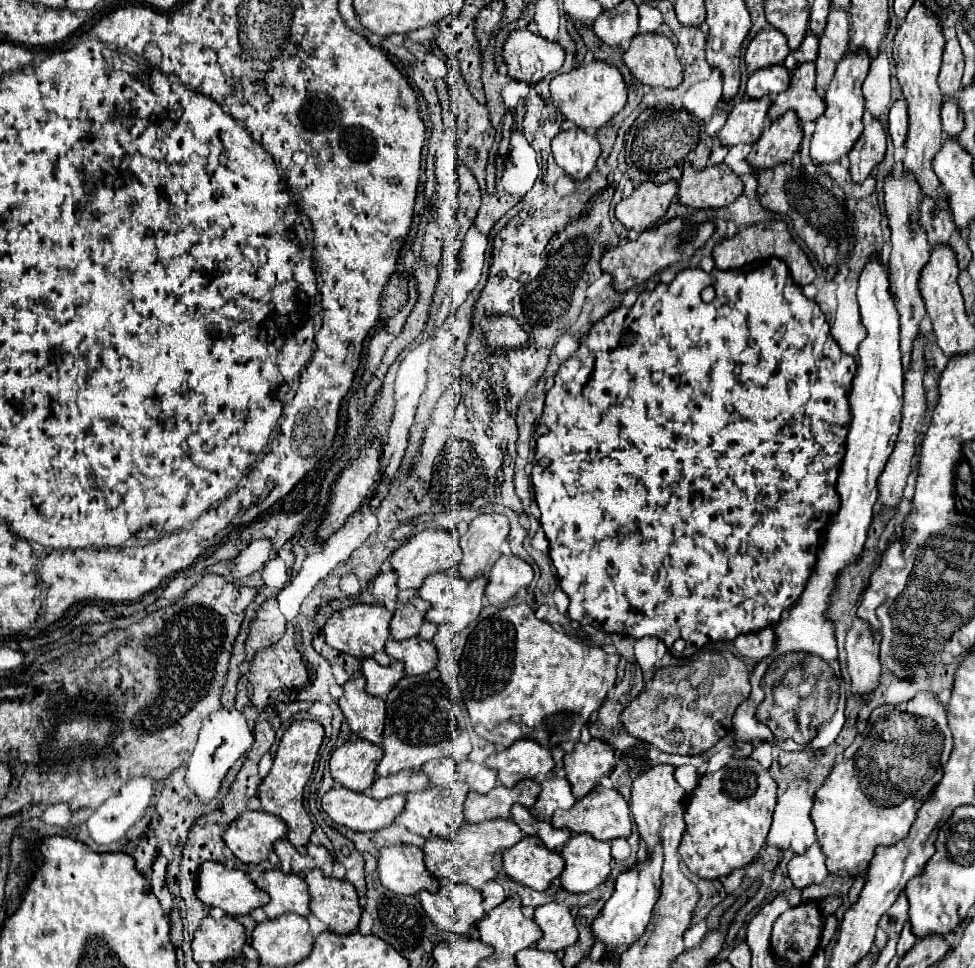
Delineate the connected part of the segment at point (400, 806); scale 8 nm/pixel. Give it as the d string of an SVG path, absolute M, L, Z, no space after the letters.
M346 787L330 789L322 797L322 809L328 813L328 817L334 823L346 825L354 831L378 831L388 827L404 811L404 805L404 795L392 795L376 801Z

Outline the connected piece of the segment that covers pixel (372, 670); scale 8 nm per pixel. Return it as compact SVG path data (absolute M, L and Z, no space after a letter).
M364 659L362 673L366 677L366 691L370 695L388 695L392 687L402 679L402 663L394 661L388 667L378 665L374 659Z

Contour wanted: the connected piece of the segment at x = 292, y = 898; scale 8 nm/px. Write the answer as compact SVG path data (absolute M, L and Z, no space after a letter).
M266 871L256 885L270 895L270 903L264 907L270 919L278 919L284 913L298 913L302 917L310 915L308 885L302 877L286 875L282 871Z

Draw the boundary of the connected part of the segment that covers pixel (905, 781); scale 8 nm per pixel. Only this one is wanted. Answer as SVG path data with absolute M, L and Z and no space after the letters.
M918 693L902 707L886 707L886 705L876 707L868 719L866 729L858 733L854 743L844 751L844 761L832 769L824 785L816 791L812 821L816 825L816 837L820 845L814 843L806 853L796 855L788 863L788 877L792 879L794 887L804 889L812 883L824 883L824 879L830 873L840 877L862 875L868 869L868 863L876 847L880 845L888 847L904 839L904 835L908 835L916 819L918 809L924 805L928 795L940 783L942 767L948 761L950 751L952 751L952 733L946 719L946 707L938 701L934 693Z

